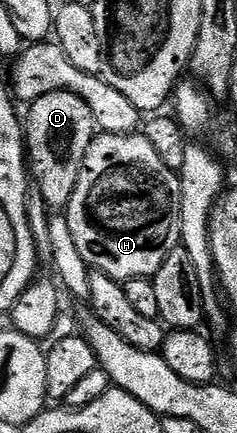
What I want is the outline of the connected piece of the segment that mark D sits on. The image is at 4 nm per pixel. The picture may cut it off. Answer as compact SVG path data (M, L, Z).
M55 91L35 99L28 106L29 114L23 117L23 136L27 150L27 169L32 184L43 195L43 203L51 211L69 208L71 195L75 195L75 183L79 183L79 171L95 136L93 112L83 99L67 91Z

